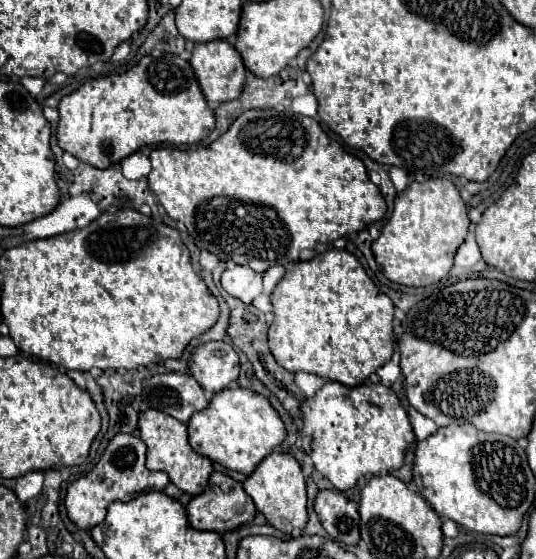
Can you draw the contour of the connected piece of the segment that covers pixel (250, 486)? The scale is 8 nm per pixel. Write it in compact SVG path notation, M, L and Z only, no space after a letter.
M280 451L270 453L254 469L254 473L250 473L246 477L242 487L252 497L256 509L266 517L266 521L274 529L282 531L284 535L292 535L292 531L302 529L306 525L306 521L308 521L308 513L306 513L306 481L304 481L304 475L302 475L302 469L300 469L298 461L292 455L280 453Z

